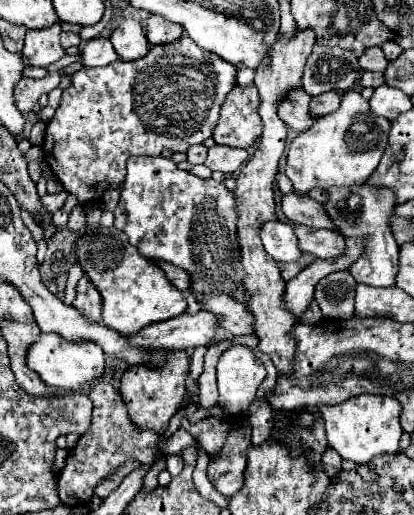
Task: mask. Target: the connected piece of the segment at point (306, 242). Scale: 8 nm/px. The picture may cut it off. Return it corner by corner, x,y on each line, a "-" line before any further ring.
306,226
294,228
298,236
298,246
316,258
336,258
344,252
344,236
334,230
312,230

